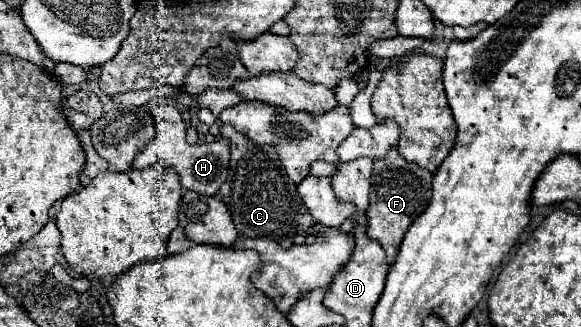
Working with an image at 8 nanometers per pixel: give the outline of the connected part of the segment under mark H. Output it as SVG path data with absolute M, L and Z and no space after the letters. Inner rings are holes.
M163 107L155 113L155 127L157 133L151 143L145 145L145 149L135 157L133 167L135 169L145 169L145 167L173 167L179 177L183 187L193 189L203 195L215 195L219 187L225 181L227 169L229 169L229 141L213 141L205 145L189 145L185 139L185 121L181 117L181 111L175 107Z

